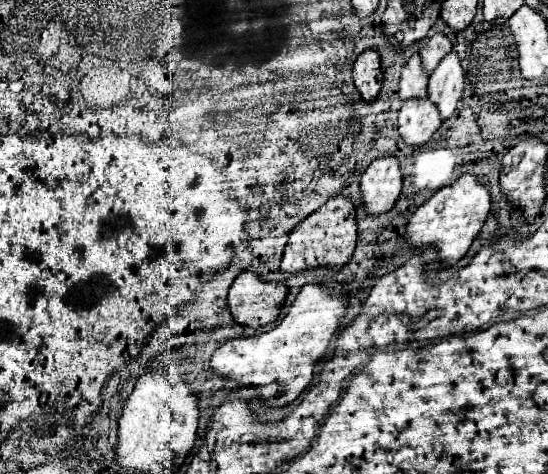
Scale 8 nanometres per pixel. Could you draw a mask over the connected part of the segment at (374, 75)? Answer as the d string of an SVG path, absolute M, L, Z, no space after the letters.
M369 49L361 53L353 65L353 81L363 95L365 101L371 101L377 97L381 83L383 83L383 73L381 73L381 55L377 49Z

